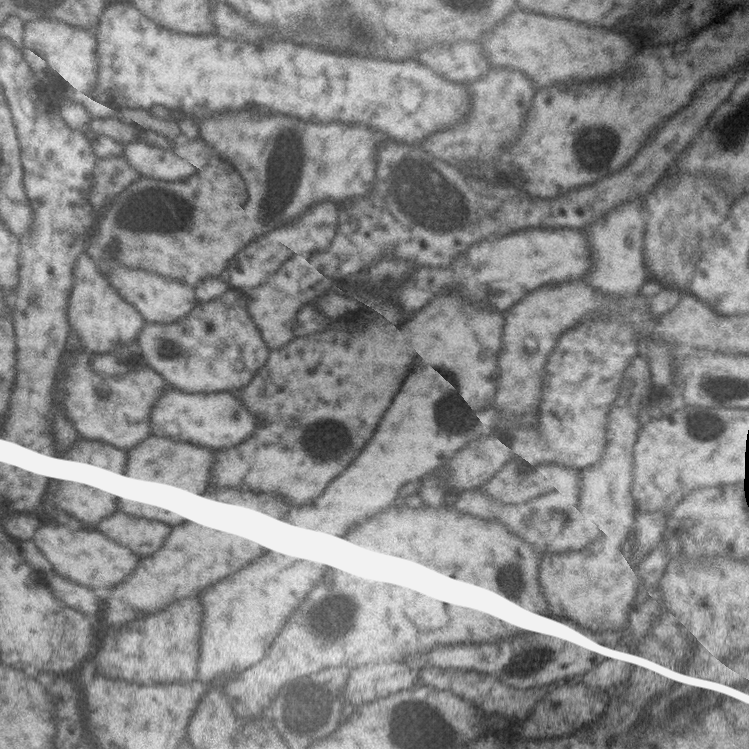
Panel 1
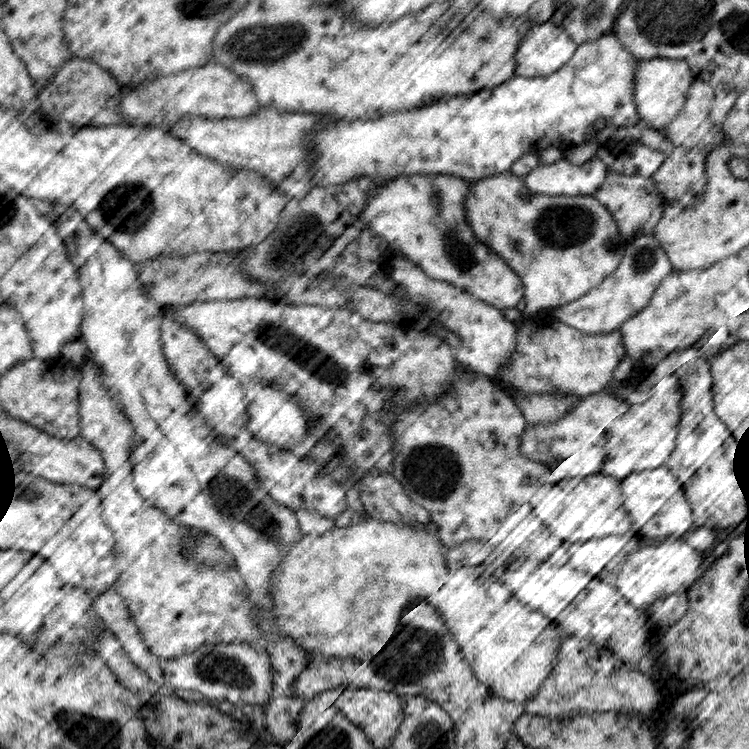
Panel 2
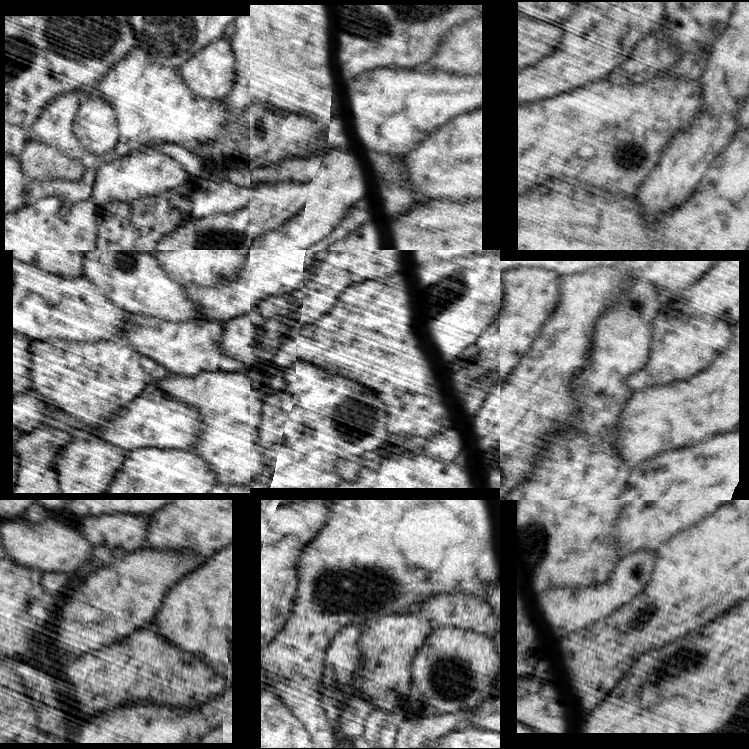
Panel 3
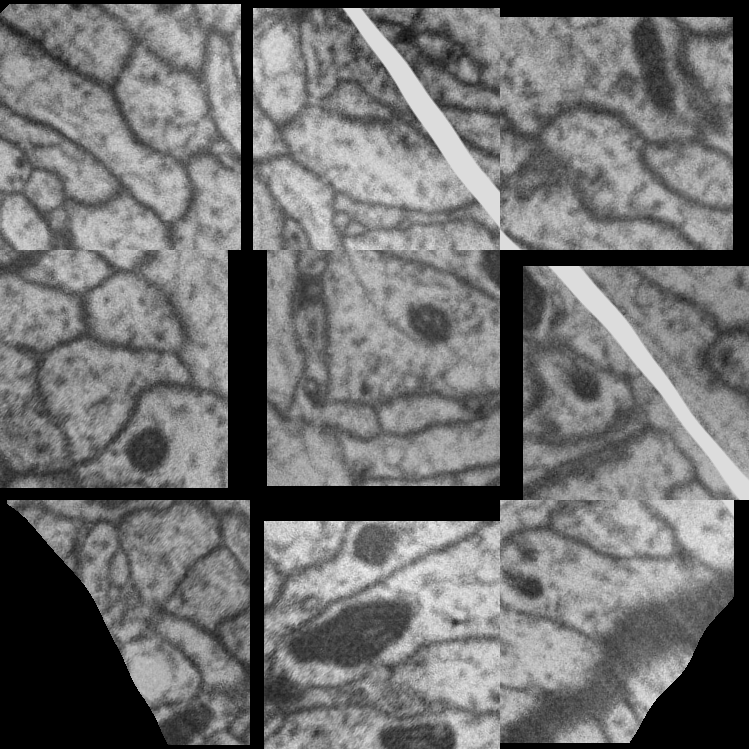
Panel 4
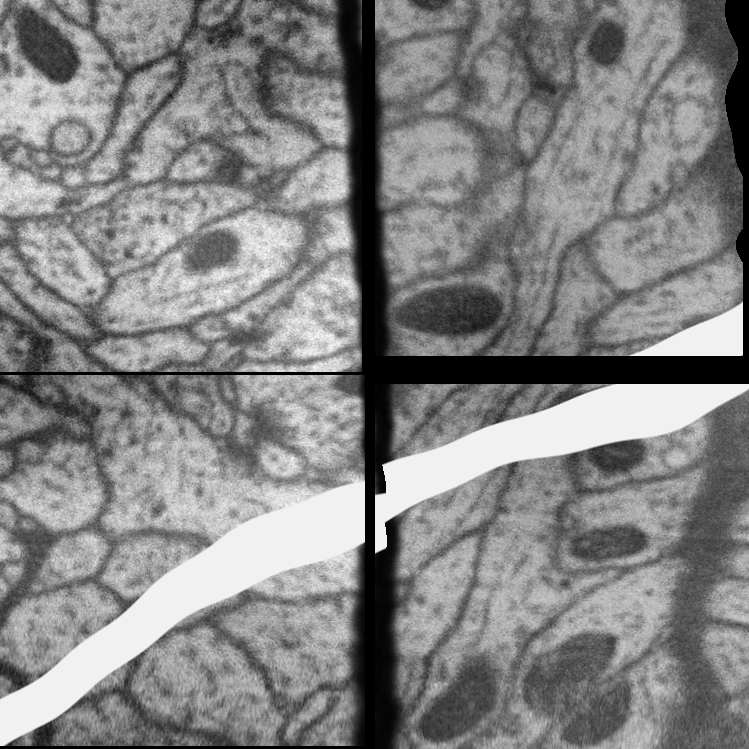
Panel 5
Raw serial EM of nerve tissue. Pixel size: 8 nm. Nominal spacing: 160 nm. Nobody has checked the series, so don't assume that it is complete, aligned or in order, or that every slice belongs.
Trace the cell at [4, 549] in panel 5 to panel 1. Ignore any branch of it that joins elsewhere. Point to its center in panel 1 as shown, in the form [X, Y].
[82, 556]

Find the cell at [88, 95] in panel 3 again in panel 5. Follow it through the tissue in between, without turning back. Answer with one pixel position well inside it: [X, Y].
[68, 139]

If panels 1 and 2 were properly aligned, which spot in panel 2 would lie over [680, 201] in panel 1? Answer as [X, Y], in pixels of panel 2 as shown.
[45, 265]

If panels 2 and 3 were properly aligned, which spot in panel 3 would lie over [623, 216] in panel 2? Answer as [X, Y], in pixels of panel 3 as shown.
[136, 236]

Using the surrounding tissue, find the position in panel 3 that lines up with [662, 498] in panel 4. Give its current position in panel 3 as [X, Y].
[633, 316]

